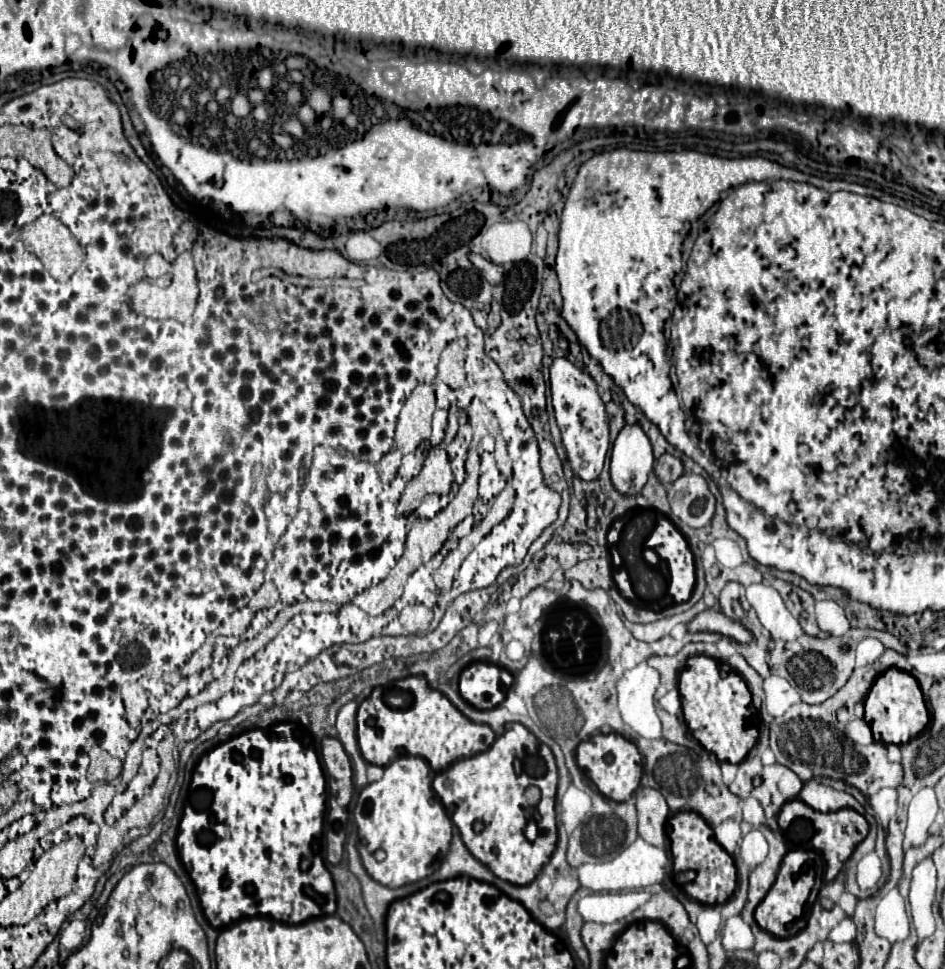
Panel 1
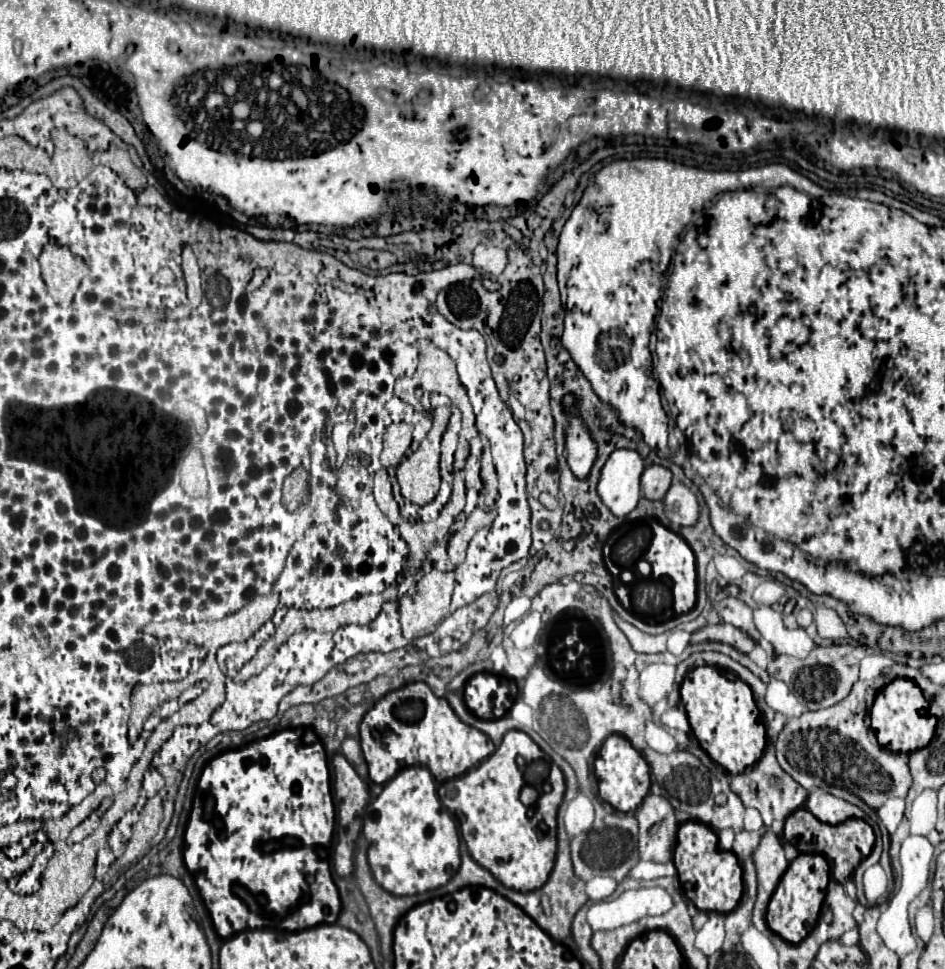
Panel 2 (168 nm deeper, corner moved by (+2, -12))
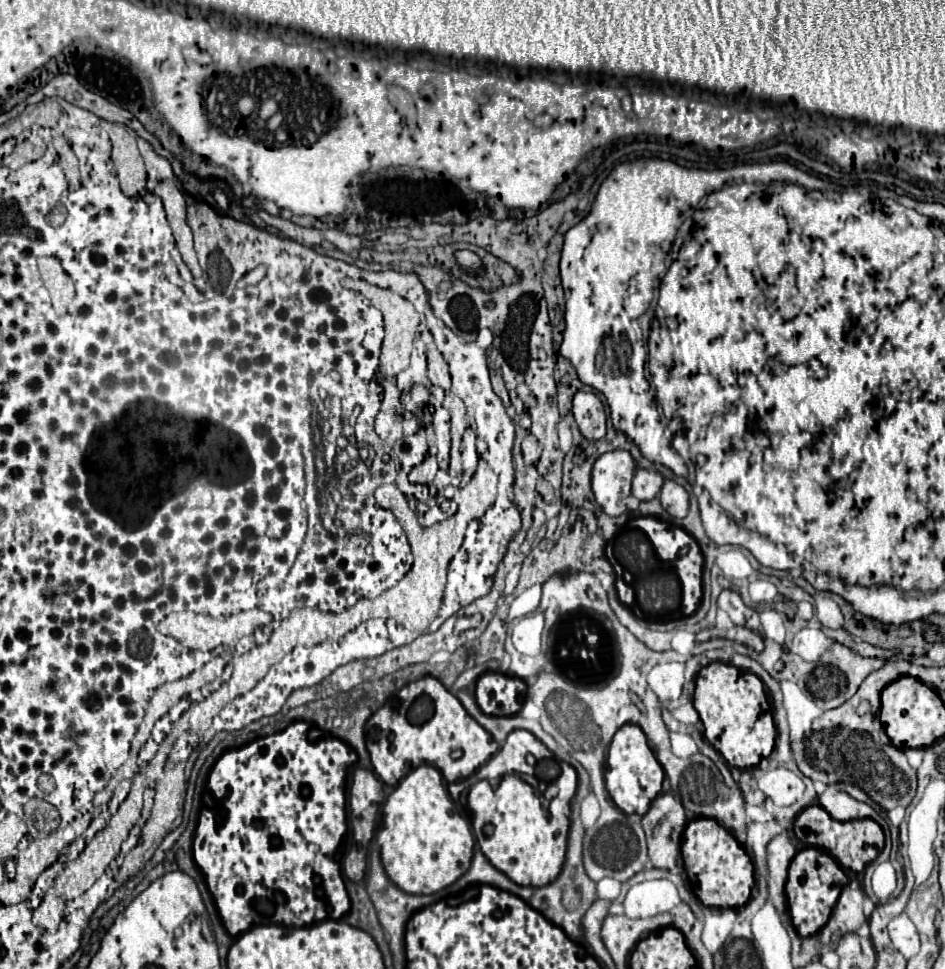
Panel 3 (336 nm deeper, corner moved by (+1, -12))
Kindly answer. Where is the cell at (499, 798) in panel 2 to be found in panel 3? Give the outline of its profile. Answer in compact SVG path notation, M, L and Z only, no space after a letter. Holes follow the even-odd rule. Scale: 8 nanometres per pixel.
M516 729L486 765L468 779L448 787L454 797L456 785L466 795L474 837L486 859L510 881L522 887L542 887L552 883L558 877L566 855L570 799L576 791L576 773L572 775L566 771L566 765L562 769L562 763L558 769L556 761L554 765L552 761L554 753L544 743L540 743L530 731ZM540 763L548 769L544 771ZM550 785L554 791L552 799L546 797Z

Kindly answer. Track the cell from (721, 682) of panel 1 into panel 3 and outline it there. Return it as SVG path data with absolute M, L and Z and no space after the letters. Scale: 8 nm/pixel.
M710 663L696 677L694 709L704 725L704 737L726 759L730 767L748 769L758 765L774 749L776 725L768 709L762 681L728 663Z

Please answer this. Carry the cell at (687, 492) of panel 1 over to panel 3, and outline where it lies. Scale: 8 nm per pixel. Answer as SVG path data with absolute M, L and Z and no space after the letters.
M668 479L664 483L664 487L660 491L660 501L668 515L672 515L676 519L684 519L688 515L688 493L676 481Z

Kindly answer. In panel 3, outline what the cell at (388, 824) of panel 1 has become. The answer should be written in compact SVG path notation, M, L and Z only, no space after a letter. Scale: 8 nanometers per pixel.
M432 765L416 767L386 797L376 841L388 879L414 895L432 895L462 877L472 861L474 845L468 821L458 813L442 773Z

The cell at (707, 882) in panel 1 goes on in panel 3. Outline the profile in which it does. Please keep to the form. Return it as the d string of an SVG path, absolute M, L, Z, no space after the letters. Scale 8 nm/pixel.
M692 819L686 825L681 845L681 858L694 895L706 907L740 909L750 899L754 885L754 867L744 847L712 819Z

